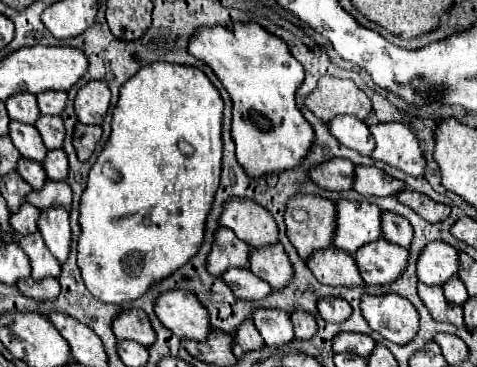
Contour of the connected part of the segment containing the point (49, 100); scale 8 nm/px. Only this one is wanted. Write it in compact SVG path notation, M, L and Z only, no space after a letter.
M65 92L37 94L37 102L39 102L39 110L43 116L59 116L63 114L67 106L67 94Z

